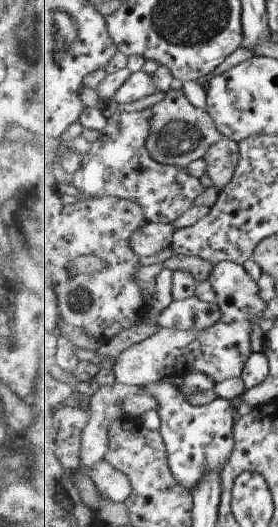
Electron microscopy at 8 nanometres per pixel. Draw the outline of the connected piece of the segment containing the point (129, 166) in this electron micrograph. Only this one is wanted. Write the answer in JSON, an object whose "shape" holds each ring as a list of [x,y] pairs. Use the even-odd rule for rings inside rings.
{"shape":[[[152,107],[146,108],[145,110],[135,111],[135,112],[120,112],[116,110],[107,120],[105,126],[100,128],[100,137],[93,143],[92,149],[83,157],[82,167],[69,179],[72,181],[73,185],[80,190],[81,195],[80,199],[88,199],[88,198],[103,198],[106,196],[116,196],[119,198],[129,199],[137,201],[143,209],[145,213],[146,219],[150,222],[158,222],[159,224],[171,224],[178,219],[178,217],[182,217],[190,207],[192,207],[192,203],[194,203],[194,199],[199,195],[202,195],[206,191],[206,187],[202,185],[202,181],[200,181],[199,177],[194,177],[194,175],[190,175],[188,173],[188,169],[185,167],[168,165],[159,162],[157,159],[153,158],[153,155],[150,153],[149,147],[147,143],[149,141],[149,135],[151,126],[153,127],[153,109]]]}

